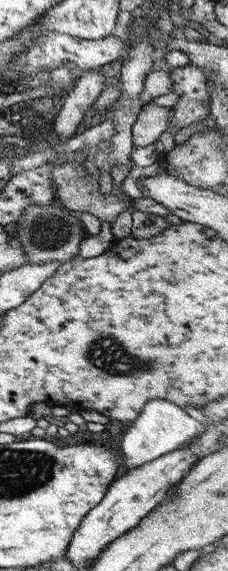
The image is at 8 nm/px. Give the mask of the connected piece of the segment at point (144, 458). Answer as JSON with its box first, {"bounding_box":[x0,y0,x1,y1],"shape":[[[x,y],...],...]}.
{"bounding_box":[120,398,205,475],"shape":[[[167,398],[151,399],[134,420],[134,425],[125,430],[125,435],[121,439],[120,475],[137,470],[161,455],[189,448],[198,438],[203,436],[205,431],[205,423],[193,419],[184,409],[172,401],[168,401]]]}

